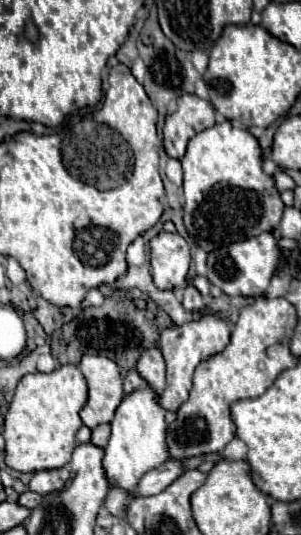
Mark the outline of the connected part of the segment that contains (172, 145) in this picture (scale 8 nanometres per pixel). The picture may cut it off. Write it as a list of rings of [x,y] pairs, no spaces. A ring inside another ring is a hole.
[[[182,94],[176,102],[178,108],[176,112],[166,116],[162,134],[168,156],[180,160],[186,152],[188,140],[196,132],[202,132],[204,128],[216,124],[216,120],[214,120],[214,106],[208,100],[198,98],[196,94]]]

